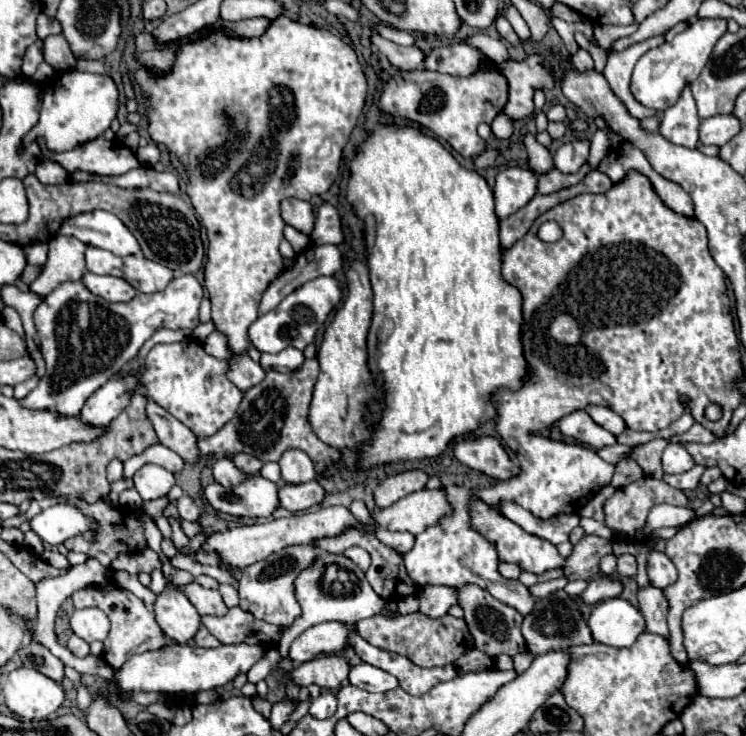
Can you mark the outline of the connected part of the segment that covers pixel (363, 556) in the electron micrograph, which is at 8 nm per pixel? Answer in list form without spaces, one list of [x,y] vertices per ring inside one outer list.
[[[349,547],[349,549],[343,551],[343,555],[349,557],[353,563],[357,563],[363,571],[367,571],[369,565],[371,565],[371,557],[369,557],[369,553],[367,553],[365,549],[361,549],[361,547]]]

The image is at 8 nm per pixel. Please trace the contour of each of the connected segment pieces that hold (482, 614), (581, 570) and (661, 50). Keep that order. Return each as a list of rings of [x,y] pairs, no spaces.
[[[469,583],[457,589],[457,601],[461,605],[461,609],[465,611],[465,623],[469,627],[469,633],[475,641],[475,647],[483,653],[487,653],[489,657],[497,657],[501,653],[505,655],[515,655],[521,651],[527,651],[525,639],[521,635],[521,621],[523,617],[513,611],[513,607],[493,599],[493,595],[489,595],[485,589]]]
[[[585,535],[565,561],[567,579],[591,579],[597,575],[597,563],[603,555],[611,553],[611,541],[597,535]]]
[[[699,19],[693,25],[687,27],[687,31],[679,33],[673,41],[665,41],[663,45],[649,49],[645,55],[639,57],[633,77],[631,77],[631,93],[633,97],[655,111],[665,111],[673,103],[677,103],[683,87],[687,83],[693,83],[697,75],[701,73],[701,67],[705,65],[705,59],[709,59],[717,39],[727,31],[725,19]]]

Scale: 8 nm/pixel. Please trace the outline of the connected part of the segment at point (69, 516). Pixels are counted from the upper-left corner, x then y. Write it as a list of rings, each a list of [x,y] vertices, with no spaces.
[[[53,505],[31,519],[31,529],[49,545],[61,545],[65,539],[75,535],[93,537],[93,521],[79,513],[73,505]]]

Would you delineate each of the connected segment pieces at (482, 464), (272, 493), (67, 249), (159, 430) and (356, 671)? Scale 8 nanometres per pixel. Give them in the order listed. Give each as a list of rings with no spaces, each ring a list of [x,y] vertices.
[[[457,437],[453,445],[453,455],[463,465],[483,471],[499,481],[505,481],[519,473],[517,463],[509,459],[495,437]]]
[[[253,475],[229,491],[217,483],[211,483],[203,489],[203,495],[213,509],[235,517],[269,519],[273,511],[279,507],[277,483],[261,475]]]
[[[55,235],[49,243],[49,269],[43,269],[29,289],[45,297],[65,281],[81,281],[85,273],[85,247],[75,237]]]
[[[147,403],[147,415],[155,427],[155,433],[159,441],[183,457],[187,463],[199,463],[203,457],[197,447],[197,437],[189,427],[185,427],[179,419],[175,419],[171,413],[167,413],[157,403]]]
[[[359,663],[351,669],[349,673],[349,683],[355,685],[355,687],[365,687],[367,691],[373,691],[373,693],[383,693],[383,691],[391,691],[395,689],[399,683],[393,675],[389,675],[387,671],[383,669],[377,669],[369,663]]]

